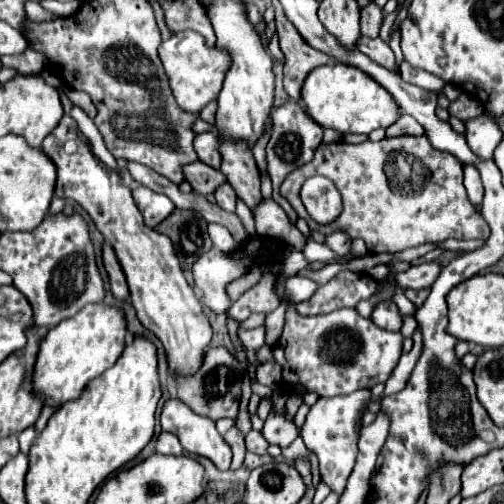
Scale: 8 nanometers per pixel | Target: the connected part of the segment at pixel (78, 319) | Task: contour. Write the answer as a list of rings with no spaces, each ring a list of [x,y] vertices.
[[[86,305],[76,317],[58,323],[40,343],[32,375],[34,393],[50,407],[60,407],[66,401],[78,399],[94,377],[116,363],[124,349],[124,335],[126,321],[122,311],[106,305]]]

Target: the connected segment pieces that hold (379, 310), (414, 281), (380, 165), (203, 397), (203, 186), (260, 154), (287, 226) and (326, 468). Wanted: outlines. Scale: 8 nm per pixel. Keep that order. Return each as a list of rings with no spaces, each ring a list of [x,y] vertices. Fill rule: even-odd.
[[[382,301],[374,307],[370,319],[380,325],[382,329],[388,329],[388,331],[400,331],[400,325],[402,325],[402,317],[400,317],[400,311],[396,307],[394,301]]]
[[[430,261],[430,263],[422,263],[422,265],[412,265],[406,273],[398,273],[398,285],[402,289],[424,289],[424,287],[432,287],[432,283],[436,281],[436,277],[440,275],[442,265],[440,261]]]
[[[404,135],[404,137],[382,139],[378,143],[364,141],[358,145],[340,143],[340,141],[338,143],[322,143],[316,149],[314,159],[310,163],[302,165],[300,169],[296,169],[294,173],[290,173],[286,177],[280,191],[290,201],[290,205],[296,209],[296,213],[308,221],[310,229],[318,229],[322,235],[328,235],[340,227],[352,239],[356,239],[356,237],[364,239],[370,253],[396,253],[396,251],[404,251],[404,249],[410,249],[410,247],[416,247],[422,243],[440,243],[448,237],[486,239],[490,235],[490,225],[484,221],[482,213],[468,201],[462,179],[464,179],[464,167],[456,157],[452,157],[452,153],[432,149],[432,145],[428,143],[428,139],[424,135],[420,135],[420,137]],[[312,175],[330,177],[332,183],[342,193],[344,209],[338,215],[338,219],[332,223],[332,227],[318,227],[318,223],[314,219],[310,219],[310,215],[304,211],[304,205],[300,201],[298,191],[300,191],[302,183]]]
[[[210,347],[200,371],[190,379],[176,381],[178,399],[182,399],[186,405],[190,405],[198,415],[210,417],[214,421],[222,419],[222,417],[236,419],[240,395],[242,395],[242,379],[244,379],[244,369],[242,369],[240,361],[236,359],[236,355],[230,353],[226,347]]]
[[[200,161],[186,165],[184,175],[186,175],[186,181],[190,181],[190,185],[194,187],[194,193],[200,193],[200,195],[212,195],[222,183],[228,181],[222,171],[216,171],[210,165],[204,165]]]
[[[270,118],[270,123],[266,128],[266,133],[258,139],[256,145],[252,148],[253,156],[255,158],[256,164],[261,172],[261,174],[268,176],[267,163],[266,163],[266,145],[270,139],[272,128],[272,120]]]
[[[264,199],[264,205],[260,205],[260,209],[254,213],[254,223],[258,235],[282,239],[290,251],[302,251],[308,243],[308,237],[298,231],[286,211],[274,199]]]
[[[366,389],[354,391],[350,395],[336,395],[330,399],[320,397],[320,401],[310,409],[310,413],[300,429],[300,437],[304,439],[306,447],[318,455],[322,481],[338,495],[344,491],[346,479],[352,473],[352,467],[356,463],[356,455],[358,455],[356,425],[358,425],[362,409],[370,401],[370,397],[372,397],[370,391],[366,391]]]

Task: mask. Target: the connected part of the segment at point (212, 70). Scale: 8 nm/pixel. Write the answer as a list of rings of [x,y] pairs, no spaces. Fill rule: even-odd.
[[[190,29],[174,33],[168,41],[164,41],[160,45],[160,59],[164,63],[168,77],[170,77],[170,87],[174,91],[178,105],[190,113],[200,111],[212,99],[218,97],[222,83],[224,83],[224,75],[232,63],[226,49],[208,47],[206,39],[200,33],[194,33]]]

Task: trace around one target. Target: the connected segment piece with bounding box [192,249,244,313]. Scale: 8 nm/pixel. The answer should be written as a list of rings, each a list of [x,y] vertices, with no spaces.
[[[212,249],[208,253],[202,253],[196,259],[192,273],[194,273],[196,285],[204,291],[202,303],[216,313],[228,311],[230,301],[228,301],[224,287],[232,279],[242,277],[242,273],[244,273],[242,263],[236,263],[226,253]]]

